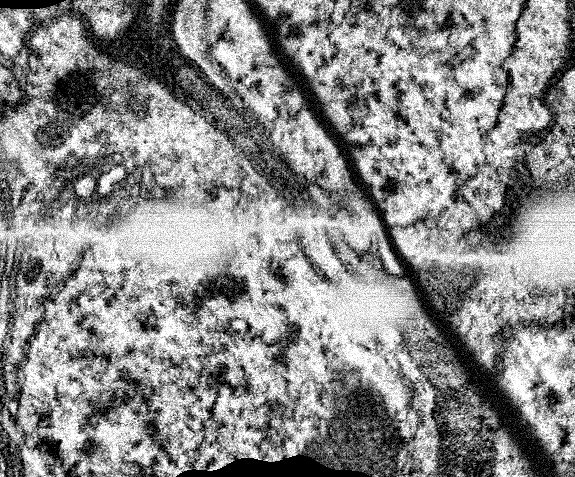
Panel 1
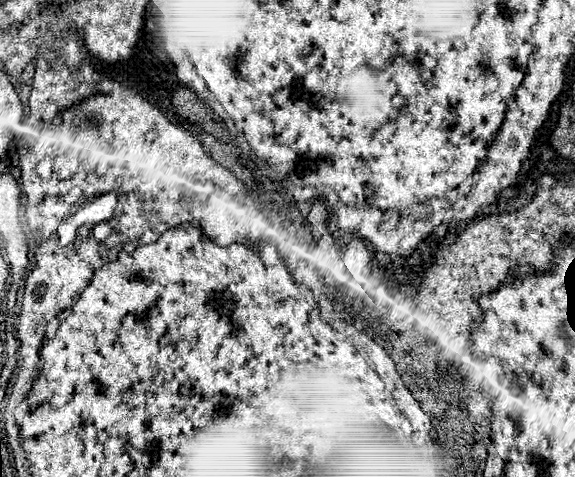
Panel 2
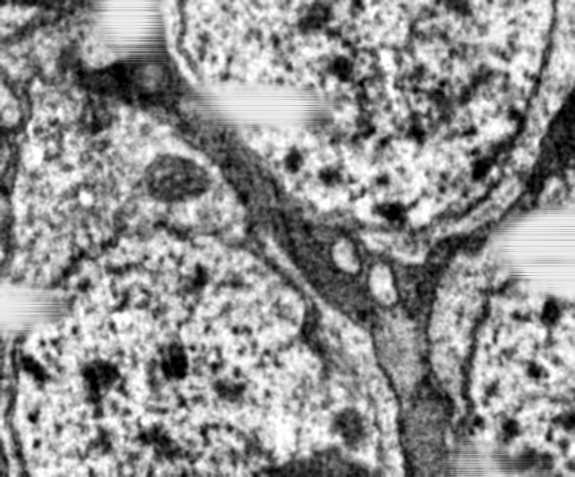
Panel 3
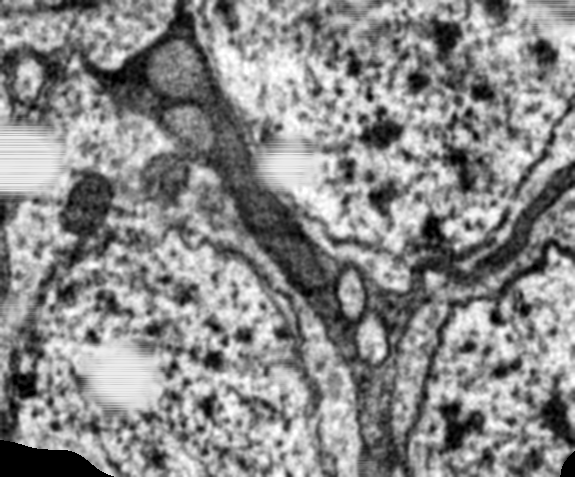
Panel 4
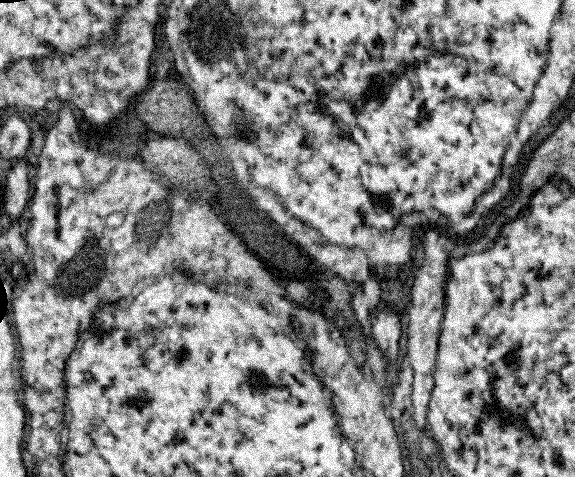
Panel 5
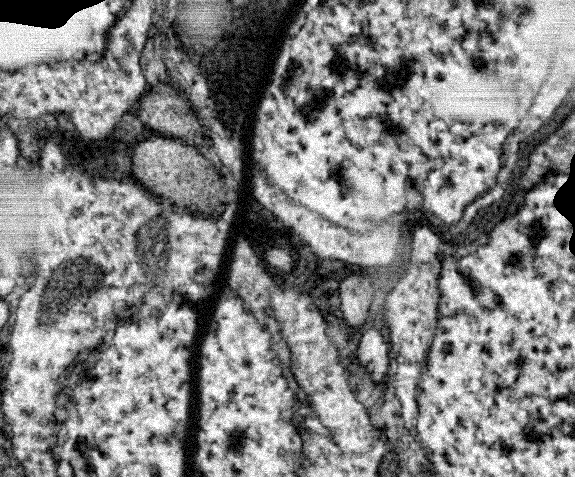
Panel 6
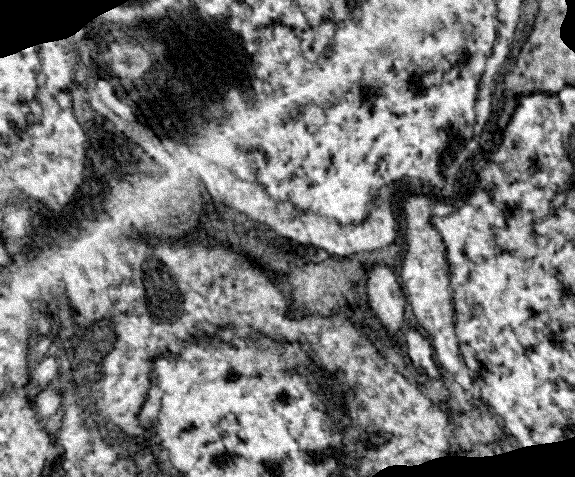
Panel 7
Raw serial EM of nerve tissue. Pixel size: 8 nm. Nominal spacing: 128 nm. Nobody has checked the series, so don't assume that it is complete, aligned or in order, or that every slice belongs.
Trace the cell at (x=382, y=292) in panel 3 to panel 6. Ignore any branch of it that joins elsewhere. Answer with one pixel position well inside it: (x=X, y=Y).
(x=373, y=351)

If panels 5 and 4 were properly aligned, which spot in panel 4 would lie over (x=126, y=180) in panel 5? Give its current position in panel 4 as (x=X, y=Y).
(x=130, y=142)

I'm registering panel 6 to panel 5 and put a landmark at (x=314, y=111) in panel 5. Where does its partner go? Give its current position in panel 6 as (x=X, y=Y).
(x=299, y=78)

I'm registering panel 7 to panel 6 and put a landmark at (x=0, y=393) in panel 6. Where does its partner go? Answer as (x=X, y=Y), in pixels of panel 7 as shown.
(x=56, y=465)

